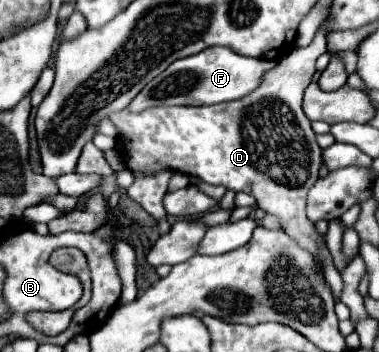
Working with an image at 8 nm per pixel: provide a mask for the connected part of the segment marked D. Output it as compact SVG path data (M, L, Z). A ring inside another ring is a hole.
M327 20L319 26L315 40L307 48L293 48L287 56L281 58L281 62L269 70L269 76L265 76L265 84L257 88L257 92L251 92L249 96L225 102L225 104L211 104L201 108L181 108L181 106L157 106L147 108L143 112L131 112L129 108L123 108L119 112L111 112L109 120L117 128L117 142L123 150L125 164L133 172L161 172L161 170L175 170L185 172L189 176L201 178L207 184L221 184L227 190L233 192L247 192L257 200L257 206L265 214L273 214L279 218L279 224L283 232L287 232L291 238L297 240L297 244L305 250L309 250L315 258L315 264L323 272L323 262L319 256L319 246L325 244L325 234L317 232L315 224L305 216L305 198L309 188L319 178L321 168L321 148L315 142L315 132L311 130L311 120L305 116L301 102L303 92L309 86L313 74L315 74L315 60L327 52Z

